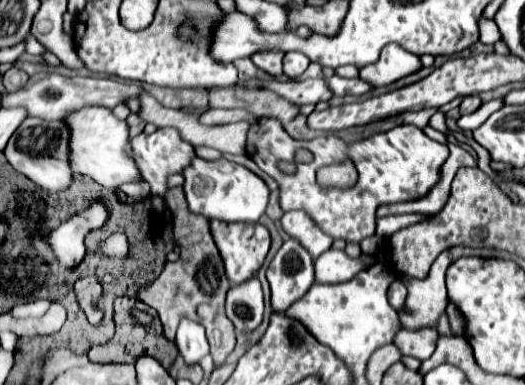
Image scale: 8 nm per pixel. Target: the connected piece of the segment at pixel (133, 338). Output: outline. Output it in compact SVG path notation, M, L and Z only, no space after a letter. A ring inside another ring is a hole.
M119 298L115 302L115 336L103 344L103 346L93 346L87 356L91 362L101 362L101 364L109 364L109 362L129 362L133 364L141 354L145 354L143 344L139 334L145 334L143 326L139 326L133 316L131 310L137 306L135 298Z

